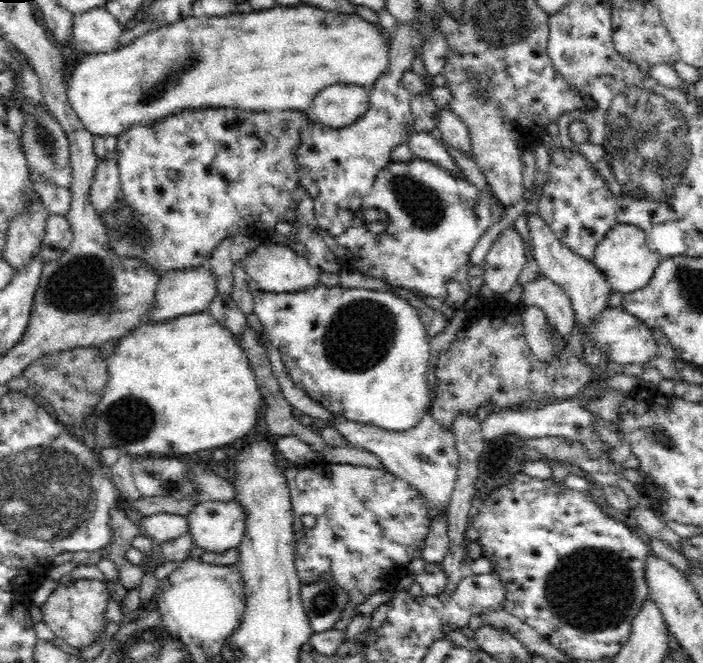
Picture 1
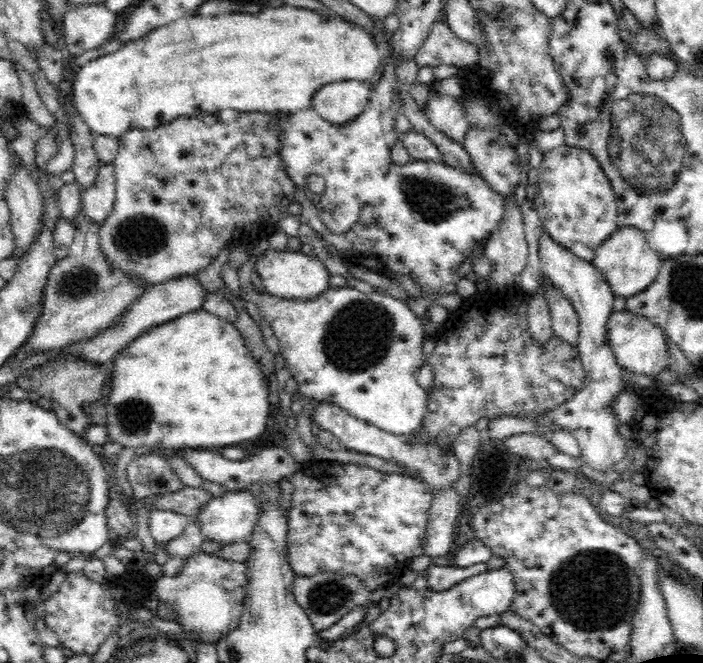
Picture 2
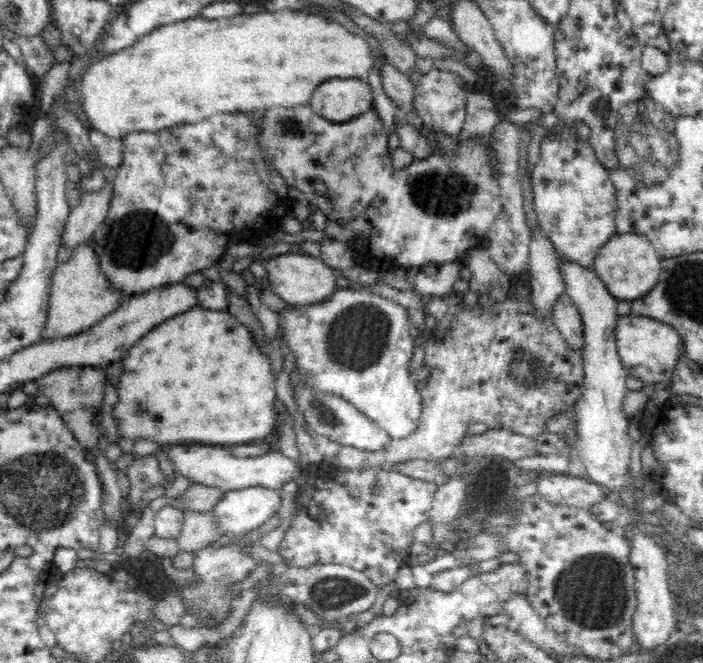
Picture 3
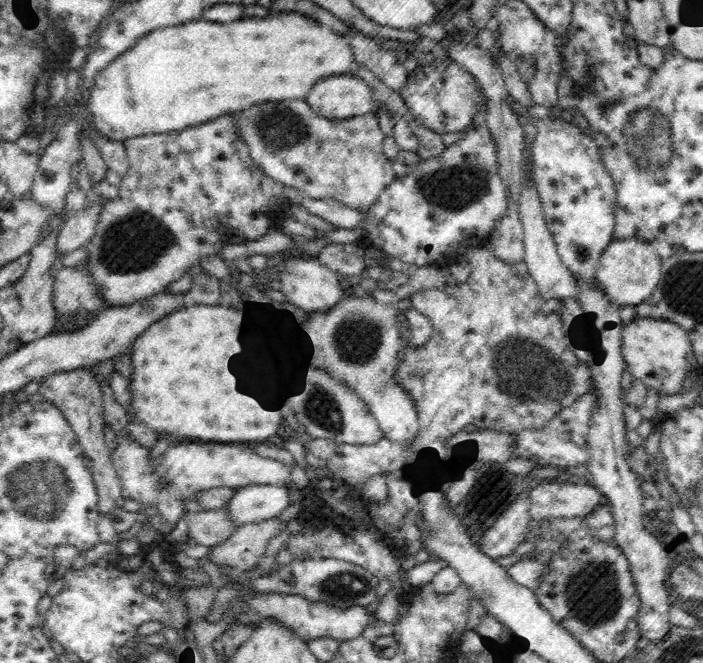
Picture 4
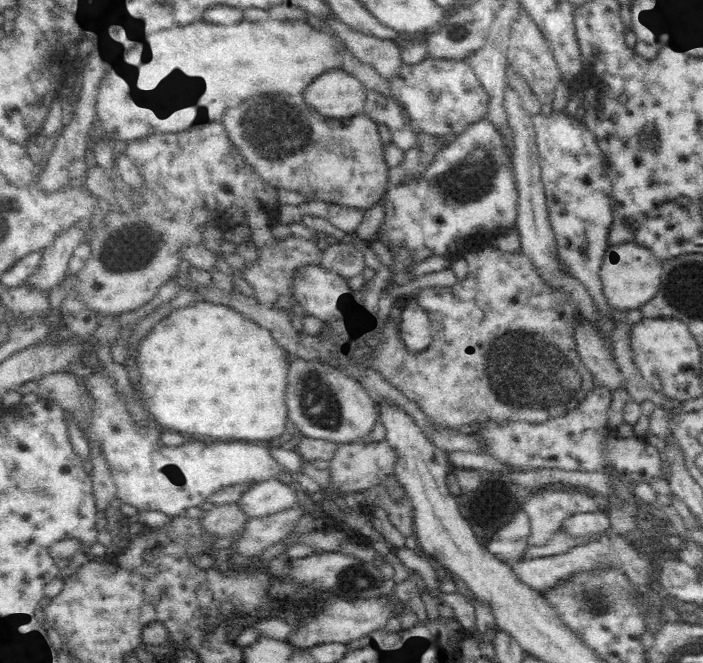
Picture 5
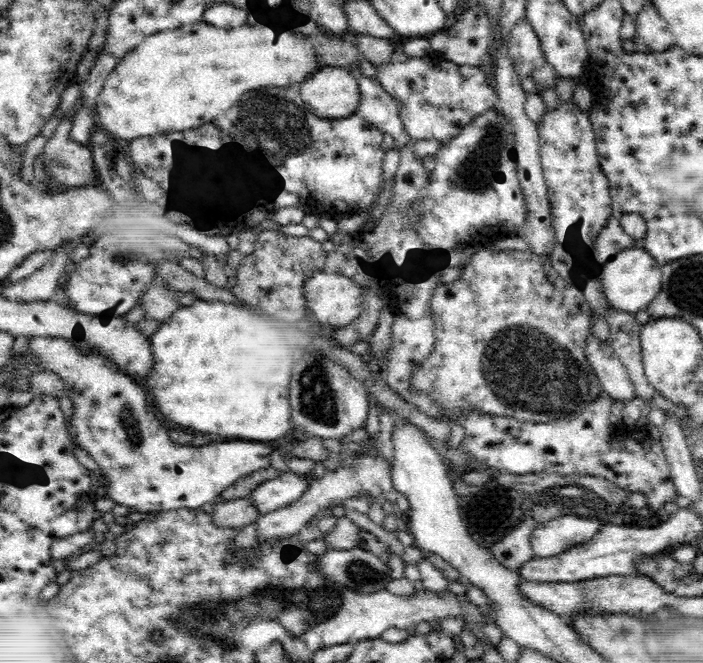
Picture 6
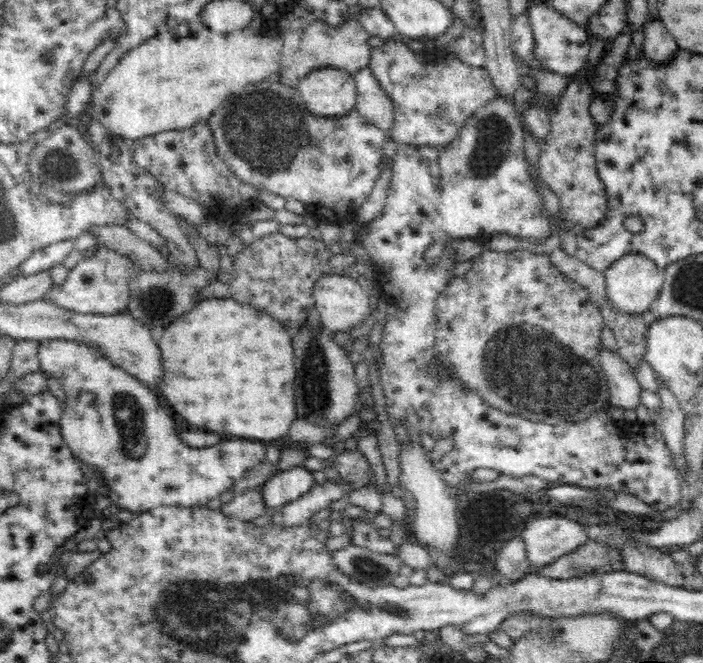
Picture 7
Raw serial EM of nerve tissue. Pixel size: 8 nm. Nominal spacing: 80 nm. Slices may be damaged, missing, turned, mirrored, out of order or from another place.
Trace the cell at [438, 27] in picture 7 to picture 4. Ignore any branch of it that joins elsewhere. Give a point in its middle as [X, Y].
[392, 4]

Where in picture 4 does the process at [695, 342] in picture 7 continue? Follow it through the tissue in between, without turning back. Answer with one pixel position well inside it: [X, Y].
[659, 353]

